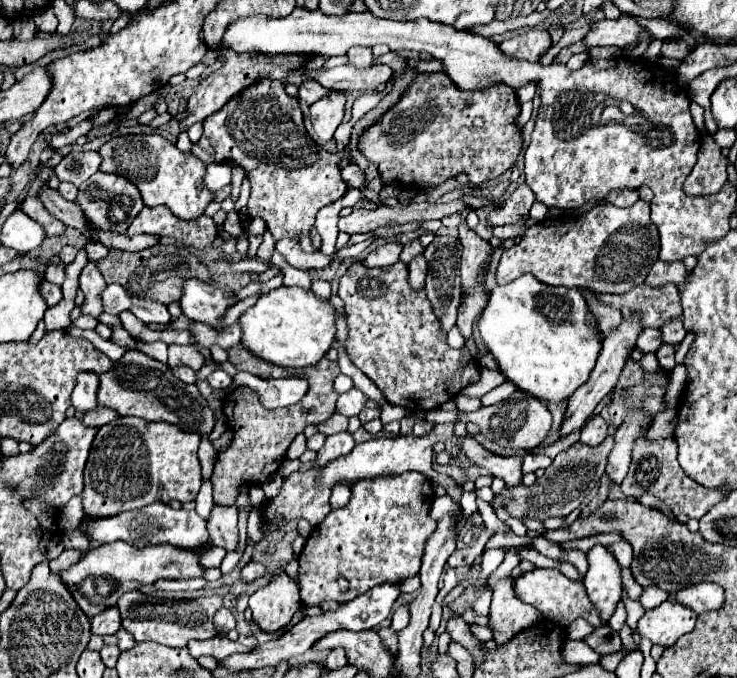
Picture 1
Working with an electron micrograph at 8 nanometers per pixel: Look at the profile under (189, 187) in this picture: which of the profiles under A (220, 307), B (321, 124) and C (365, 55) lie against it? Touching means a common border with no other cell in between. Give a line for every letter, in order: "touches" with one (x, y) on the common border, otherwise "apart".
A: apart
B: apart
C: apart

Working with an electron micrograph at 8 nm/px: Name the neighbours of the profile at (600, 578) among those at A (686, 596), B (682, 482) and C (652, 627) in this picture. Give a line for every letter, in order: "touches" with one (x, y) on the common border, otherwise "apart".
A: apart
B: apart
C: apart

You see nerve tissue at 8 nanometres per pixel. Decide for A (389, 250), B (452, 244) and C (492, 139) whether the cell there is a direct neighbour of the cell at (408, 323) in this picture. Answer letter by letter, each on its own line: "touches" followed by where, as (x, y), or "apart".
A: touches (376, 267)
B: touches (434, 311)
C: apart

